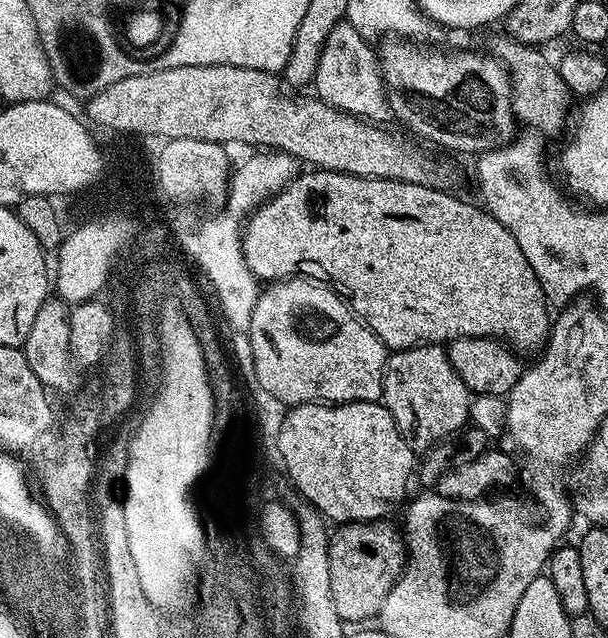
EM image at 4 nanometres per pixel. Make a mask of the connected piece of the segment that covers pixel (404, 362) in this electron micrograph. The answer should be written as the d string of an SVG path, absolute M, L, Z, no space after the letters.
M424 343L415 345L412 349L400 349L392 352L387 358L387 367L383 371L382 404L393 415L401 435L411 444L416 451L427 451L432 446L439 444L444 439L450 438L450 433L455 433L464 424L468 424L471 416L472 394L461 383L457 371L447 358L447 350L439 343Z

